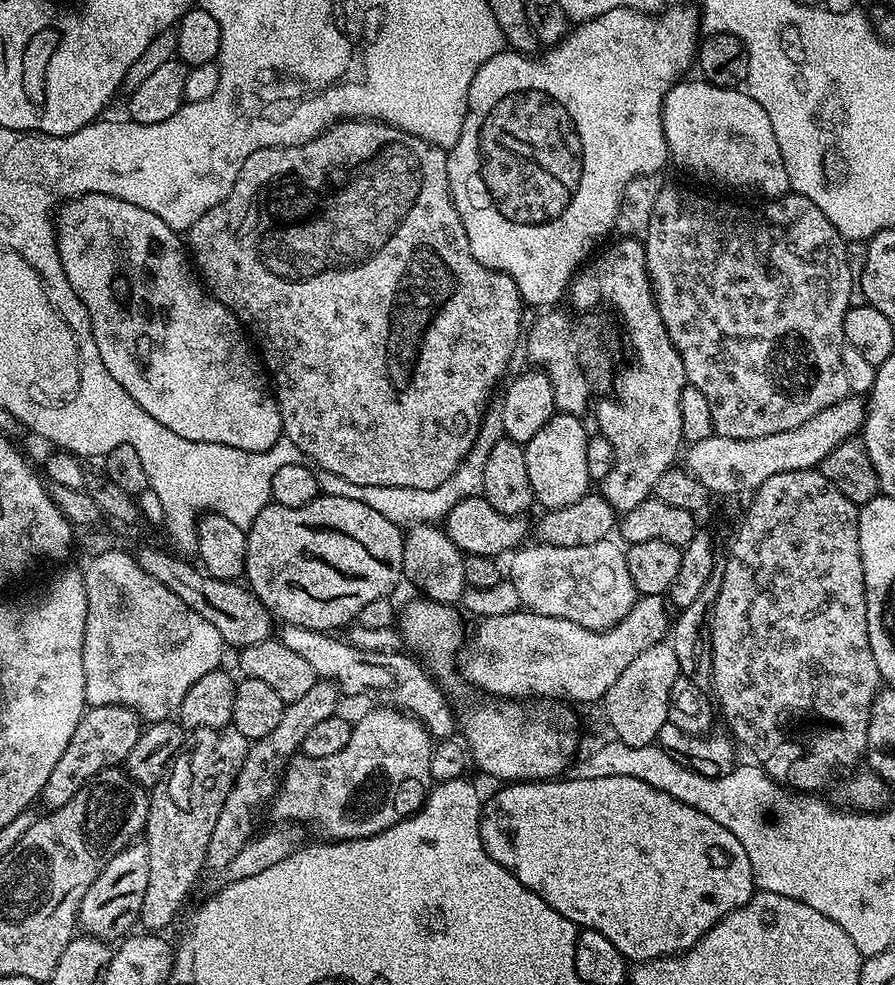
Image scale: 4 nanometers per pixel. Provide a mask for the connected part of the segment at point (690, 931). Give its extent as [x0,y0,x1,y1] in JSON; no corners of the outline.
[480,778,754,962]

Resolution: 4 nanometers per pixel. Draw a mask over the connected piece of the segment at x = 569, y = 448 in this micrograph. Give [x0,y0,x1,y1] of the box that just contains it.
[525,414,590,510]

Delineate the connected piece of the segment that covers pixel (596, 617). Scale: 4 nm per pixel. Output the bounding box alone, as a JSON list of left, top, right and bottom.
[510,539,638,632]

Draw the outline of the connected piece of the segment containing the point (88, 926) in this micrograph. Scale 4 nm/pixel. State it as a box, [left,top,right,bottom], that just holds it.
[79,842,149,942]

